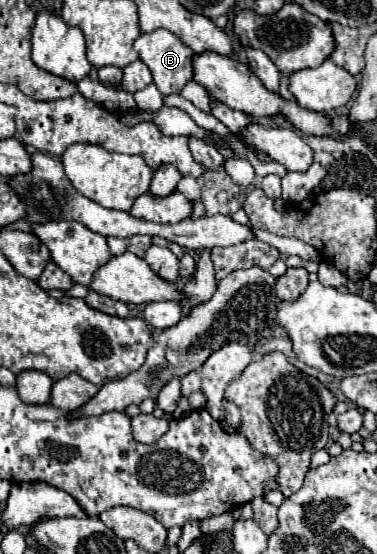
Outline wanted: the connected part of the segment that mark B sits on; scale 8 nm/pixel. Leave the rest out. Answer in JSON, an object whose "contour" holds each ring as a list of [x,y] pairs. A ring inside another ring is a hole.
{"contour":[[[158,28],[154,32],[148,34],[140,34],[140,38],[134,42],[136,52],[140,54],[140,60],[150,68],[154,84],[158,86],[158,90],[168,96],[168,94],[180,94],[182,88],[186,86],[186,82],[190,82],[194,78],[194,50],[188,48],[176,34],[172,34],[166,28]]]}

